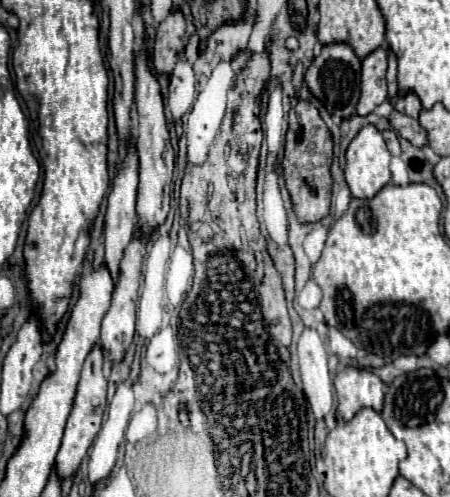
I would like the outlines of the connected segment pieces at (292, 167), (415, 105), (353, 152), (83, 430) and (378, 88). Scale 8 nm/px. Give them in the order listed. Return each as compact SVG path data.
M300 100L288 114L288 132L286 132L286 146L284 156L280 160L284 184L290 192L294 214L302 224L314 224L328 216L330 212L330 196L332 196L332 134L326 122L320 118L316 106L310 100Z
M408 94L406 98L398 98L396 110L404 112L406 116L412 116L416 120L420 116L420 102L418 102L418 98L414 94Z
M366 126L358 132L348 146L344 168L352 198L372 200L390 184L390 158L386 142L374 126Z
M94 346L94 350L88 354L84 368L82 368L82 376L78 382L78 390L74 396L74 404L70 410L70 416L66 420L66 428L64 428L64 438L62 438L62 446L56 454L56 476L60 476L60 480L68 480L72 478L78 468L82 458L86 456L94 436L98 434L100 426L102 426L102 416L104 416L104 408L106 408L106 378L104 378L104 356L100 346Z
M382 48L368 54L362 62L362 82L358 116L370 114L378 104L386 100L386 52Z

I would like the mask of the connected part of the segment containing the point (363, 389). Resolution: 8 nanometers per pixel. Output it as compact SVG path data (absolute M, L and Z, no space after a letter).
M346 366L336 374L334 386L338 396L338 412L344 420L350 420L360 408L372 408L376 412L382 410L384 382L374 372Z

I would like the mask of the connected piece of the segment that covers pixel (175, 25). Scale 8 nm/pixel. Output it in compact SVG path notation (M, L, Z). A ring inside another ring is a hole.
M170 12L168 18L158 26L152 52L154 68L158 74L166 76L172 74L182 50L186 48L184 34L186 34L186 24L180 12Z

